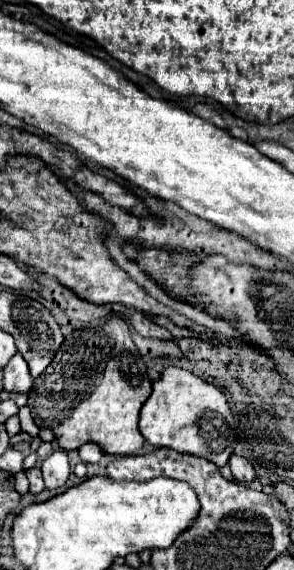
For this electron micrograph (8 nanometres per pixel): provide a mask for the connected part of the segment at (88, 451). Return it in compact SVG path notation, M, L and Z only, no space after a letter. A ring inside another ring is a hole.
M85 443L85 445L81 445L77 451L79 451L79 457L81 457L85 463L99 463L99 461L105 457L103 449L101 449L97 443Z

